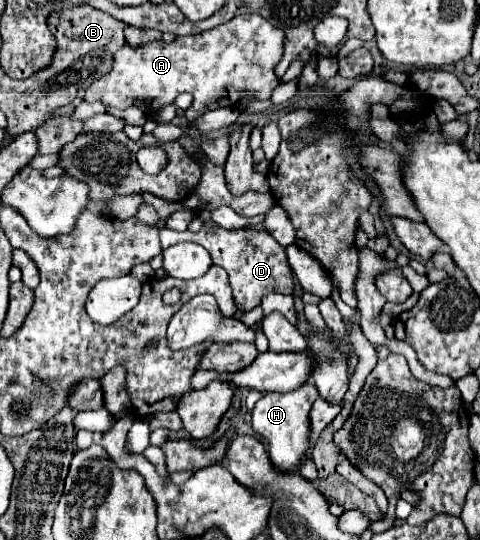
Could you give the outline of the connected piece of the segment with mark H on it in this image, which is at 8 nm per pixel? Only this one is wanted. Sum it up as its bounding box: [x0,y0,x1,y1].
[252,380,318,472]

